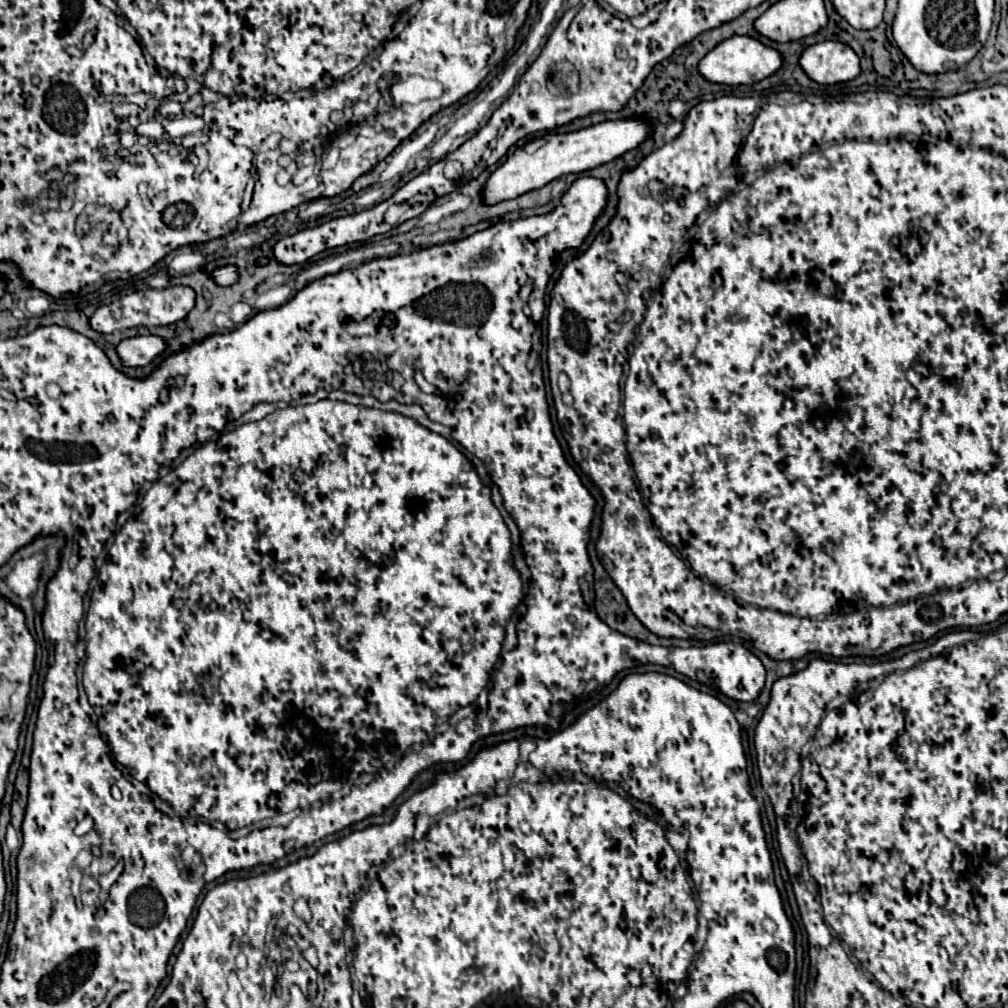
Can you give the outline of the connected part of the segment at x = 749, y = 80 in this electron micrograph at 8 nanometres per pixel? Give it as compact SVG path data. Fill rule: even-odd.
M732 36L728 40L724 40L722 44L718 44L714 50L710 50L698 64L700 74L710 80L710 82L718 82L718 84L756 84L768 76L772 76L780 66L782 66L784 58L778 50L774 50L772 46L764 46L760 40L750 38L750 36Z

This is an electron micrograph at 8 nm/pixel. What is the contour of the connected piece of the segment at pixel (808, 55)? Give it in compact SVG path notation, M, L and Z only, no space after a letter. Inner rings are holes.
M832 40L808 46L800 56L800 66L818 84L840 84L860 74L860 58L854 50Z

